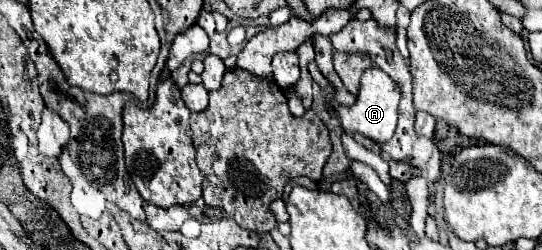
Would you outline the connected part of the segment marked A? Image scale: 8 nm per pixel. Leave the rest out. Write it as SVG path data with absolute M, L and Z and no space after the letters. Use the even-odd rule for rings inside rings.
M315 62L309 64L309 72L311 72L313 80L319 84L319 88L325 96L327 112L333 118L339 120L341 128L347 134L351 134L351 136L353 134L363 134L377 144L385 144L387 140L391 140L391 136L395 134L395 128L397 128L397 114L399 114L397 106L399 106L401 92L399 92L399 86L381 68L369 68L369 70L363 72L363 76L361 76L361 98L357 98L357 102L353 106L343 106L335 100L335 86L319 72Z

